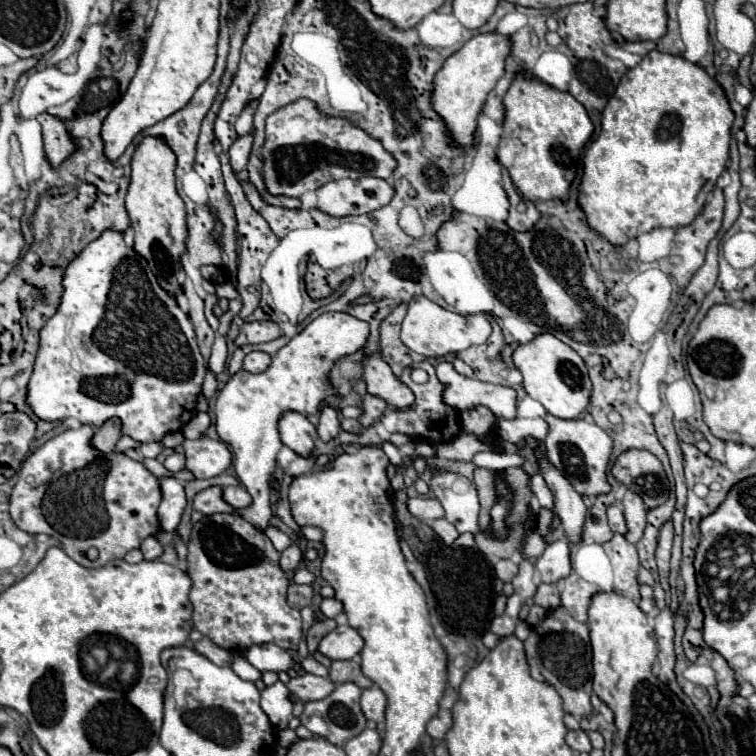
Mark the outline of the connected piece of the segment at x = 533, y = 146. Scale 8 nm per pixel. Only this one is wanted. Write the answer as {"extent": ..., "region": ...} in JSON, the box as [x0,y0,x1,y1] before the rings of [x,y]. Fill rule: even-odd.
{"extent":[497,75,593,199],"region":[[[515,75],[503,99],[505,121],[497,149],[499,163],[509,171],[511,181],[527,199],[565,199],[577,173],[577,157],[593,133],[593,123],[585,107],[567,91],[553,91],[545,83],[525,75]]]}

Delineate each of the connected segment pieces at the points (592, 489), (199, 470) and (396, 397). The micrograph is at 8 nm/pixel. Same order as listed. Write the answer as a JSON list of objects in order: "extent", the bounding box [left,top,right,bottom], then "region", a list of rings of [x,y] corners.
[{"extent":[543,415,613,495],"region":[[[553,415],[543,417],[549,425],[549,433],[545,437],[545,449],[549,461],[563,471],[563,475],[571,481],[577,493],[581,495],[601,495],[609,491],[607,483],[607,463],[611,455],[613,441],[611,437],[589,419],[559,419]]]},{"extent":[185,437,231,479],"region":[[[199,437],[185,441],[185,469],[189,469],[195,479],[209,479],[221,475],[231,465],[231,451],[223,441],[209,437]]]},{"extent":[361,353,413,409],"region":[[[371,353],[363,355],[361,359],[363,373],[365,373],[365,383],[367,391],[371,395],[383,397],[391,407],[395,409],[405,409],[413,403],[413,393],[409,387],[405,387],[397,377],[393,375],[389,363],[385,363],[381,353]]]}]

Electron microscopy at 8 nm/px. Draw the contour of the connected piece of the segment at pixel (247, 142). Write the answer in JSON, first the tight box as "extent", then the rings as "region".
{"extent":[229,135,253,173],"region":[[[247,135],[247,137],[237,137],[237,141],[231,145],[229,161],[231,161],[233,173],[239,173],[241,169],[245,169],[251,153],[251,143],[253,143],[253,135]]]}

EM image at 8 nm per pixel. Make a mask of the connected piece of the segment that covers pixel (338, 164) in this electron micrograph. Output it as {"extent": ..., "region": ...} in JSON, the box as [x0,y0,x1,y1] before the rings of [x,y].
{"extent":[261,99,397,197],"region":[[[299,99],[269,115],[261,159],[267,191],[285,197],[301,197],[335,179],[389,179],[397,165],[379,141],[353,127],[347,119],[325,117],[309,99]]]}

